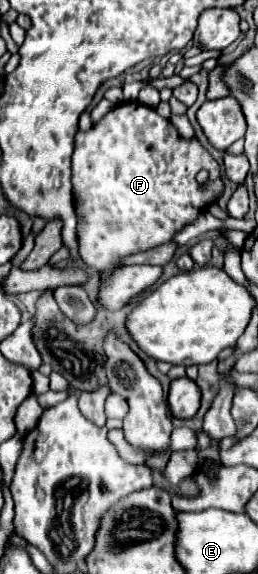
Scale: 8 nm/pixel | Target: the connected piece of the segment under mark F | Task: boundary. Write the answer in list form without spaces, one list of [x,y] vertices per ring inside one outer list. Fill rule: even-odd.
[[[138,102],[120,104],[108,112],[102,122],[92,126],[88,132],[76,134],[76,148],[72,154],[72,184],[78,196],[78,244],[80,258],[88,268],[108,270],[120,258],[136,252],[144,252],[158,244],[166,244],[172,236],[196,220],[204,208],[218,200],[224,186],[216,160],[200,146],[198,140],[184,140],[170,120],[162,118],[154,108]],[[206,168],[210,180],[206,186],[196,182],[196,174]]]

